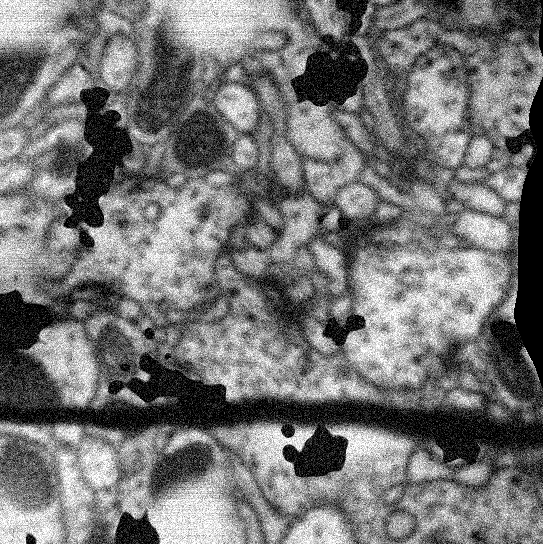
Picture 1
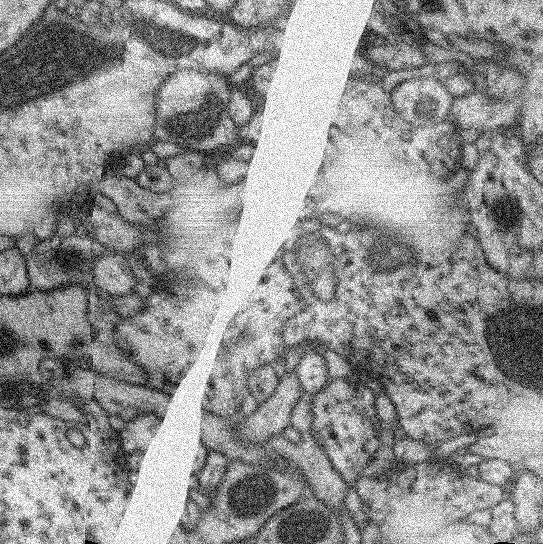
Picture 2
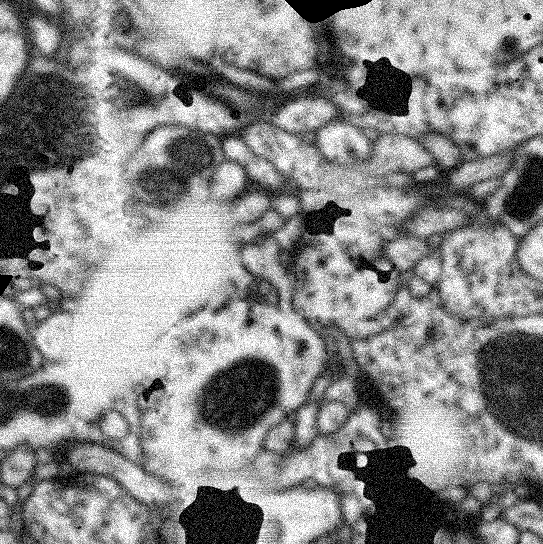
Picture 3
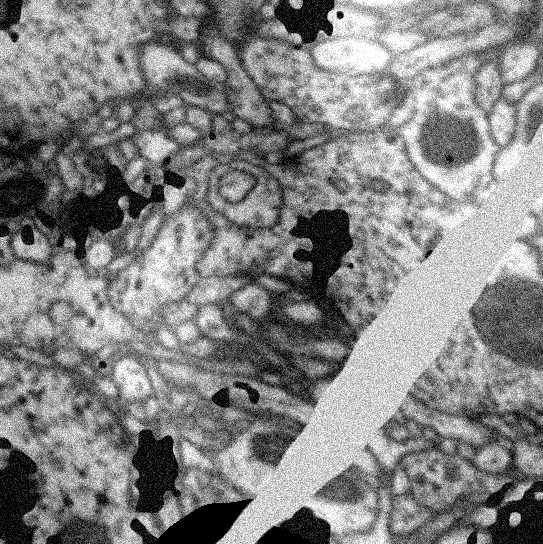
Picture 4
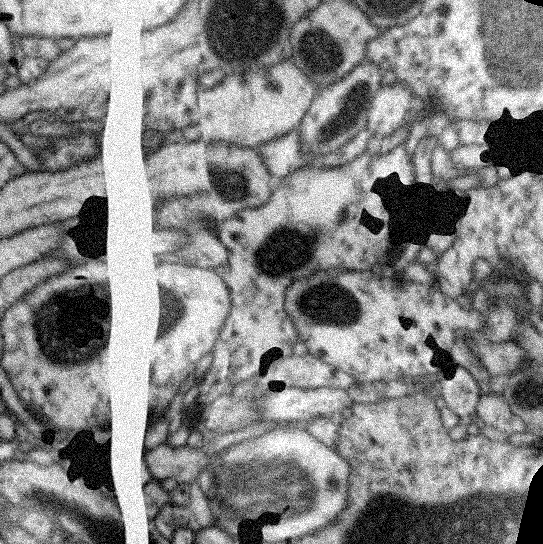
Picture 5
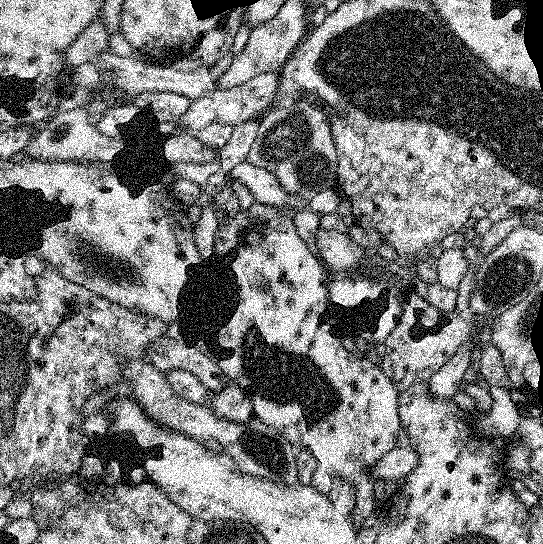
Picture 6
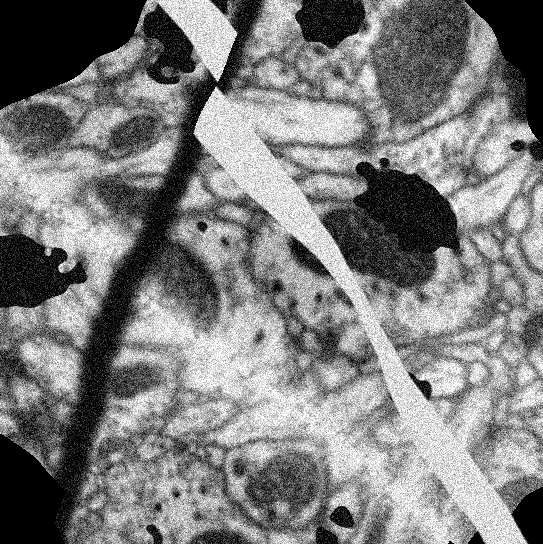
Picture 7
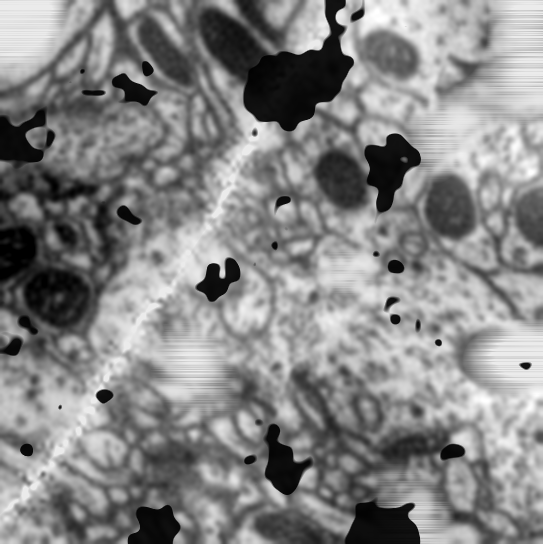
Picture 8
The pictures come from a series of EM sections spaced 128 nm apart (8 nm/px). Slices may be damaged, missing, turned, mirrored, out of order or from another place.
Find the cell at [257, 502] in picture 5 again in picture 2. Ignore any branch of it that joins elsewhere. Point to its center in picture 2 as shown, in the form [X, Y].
[194, 110]

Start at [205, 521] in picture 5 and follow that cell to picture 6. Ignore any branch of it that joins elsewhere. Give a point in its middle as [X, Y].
[237, 151]

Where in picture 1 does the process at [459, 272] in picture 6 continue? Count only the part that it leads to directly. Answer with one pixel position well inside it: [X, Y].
[238, 103]

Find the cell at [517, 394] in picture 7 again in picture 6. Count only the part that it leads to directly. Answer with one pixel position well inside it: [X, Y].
[233, 107]

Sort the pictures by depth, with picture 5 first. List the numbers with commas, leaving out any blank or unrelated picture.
5, 7, 6, 3, 2, 4, 8, 1

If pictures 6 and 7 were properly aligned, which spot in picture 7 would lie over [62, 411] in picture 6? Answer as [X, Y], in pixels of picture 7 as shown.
[329, 93]

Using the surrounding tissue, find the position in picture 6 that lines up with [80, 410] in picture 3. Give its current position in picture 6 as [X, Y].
[437, 348]

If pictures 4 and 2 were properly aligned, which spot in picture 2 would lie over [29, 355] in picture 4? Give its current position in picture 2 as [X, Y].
[20, 407]

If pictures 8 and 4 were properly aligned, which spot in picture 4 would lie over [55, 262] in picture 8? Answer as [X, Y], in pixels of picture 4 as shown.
[79, 187]

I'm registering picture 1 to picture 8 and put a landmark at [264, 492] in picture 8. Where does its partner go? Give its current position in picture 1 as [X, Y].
[463, 331]

